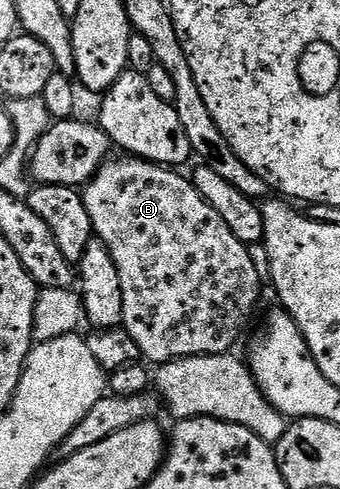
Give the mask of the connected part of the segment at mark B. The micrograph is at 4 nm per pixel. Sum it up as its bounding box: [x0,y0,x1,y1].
[81,156,264,364]

